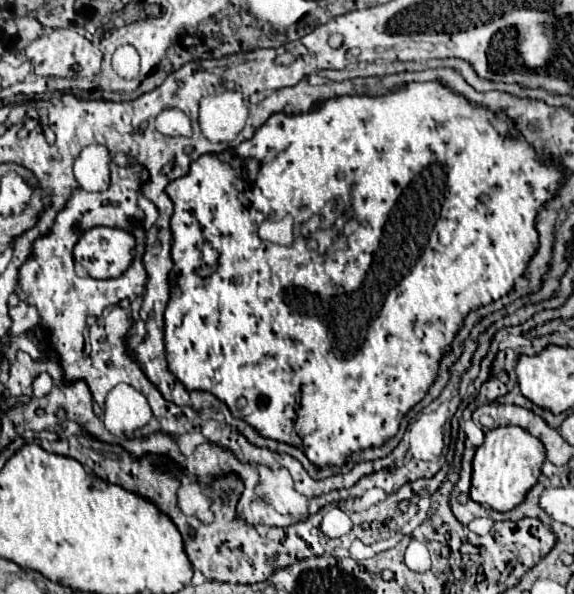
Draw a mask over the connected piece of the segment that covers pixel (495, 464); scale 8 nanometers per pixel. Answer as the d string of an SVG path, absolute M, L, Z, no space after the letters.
M515 425L491 429L485 433L483 445L477 447L473 457L471 475L471 499L489 505L495 511L509 511L519 505L525 493L537 483L541 475L541 463L545 461L543 443Z

